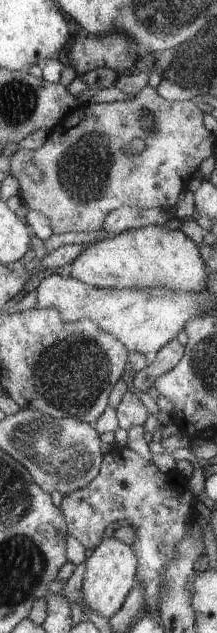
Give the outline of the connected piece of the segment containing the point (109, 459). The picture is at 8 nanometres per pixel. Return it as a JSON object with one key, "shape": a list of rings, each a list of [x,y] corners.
{"shape":[[[127,446],[116,448],[106,454],[100,474],[86,487],[63,495],[60,508],[69,523],[69,532],[84,548],[95,549],[102,540],[102,534],[108,524],[120,520],[128,521],[128,526],[135,530],[132,547],[138,551],[138,584],[144,586],[144,611],[157,615],[160,612],[158,600],[162,596],[164,570],[168,562],[178,558],[178,547],[186,538],[184,516],[192,514],[192,506],[178,498],[172,476],[162,474],[154,462],[147,461],[136,451]]]}

